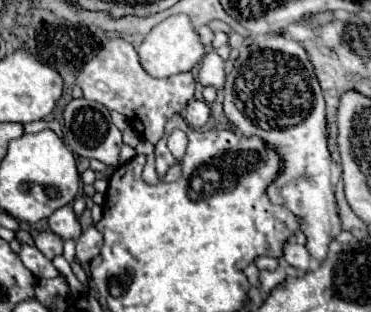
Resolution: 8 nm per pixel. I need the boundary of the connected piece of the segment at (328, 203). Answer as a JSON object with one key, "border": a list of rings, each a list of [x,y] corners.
{"border":[[[277,32],[265,34],[263,40],[251,46],[243,46],[227,74],[223,94],[223,112],[237,134],[247,138],[259,136],[281,158],[281,170],[267,186],[267,196],[273,204],[289,208],[299,218],[311,258],[323,262],[329,242],[341,232],[341,218],[331,186],[325,100],[305,48]]]}

